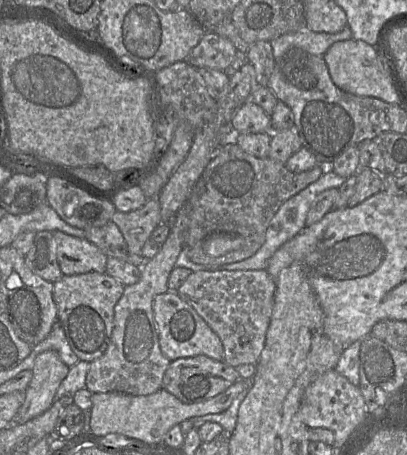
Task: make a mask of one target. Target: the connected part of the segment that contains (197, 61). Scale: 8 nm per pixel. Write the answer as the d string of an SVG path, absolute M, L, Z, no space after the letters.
M206 30L186 61L196 68L224 71L236 58L237 48L231 40Z

